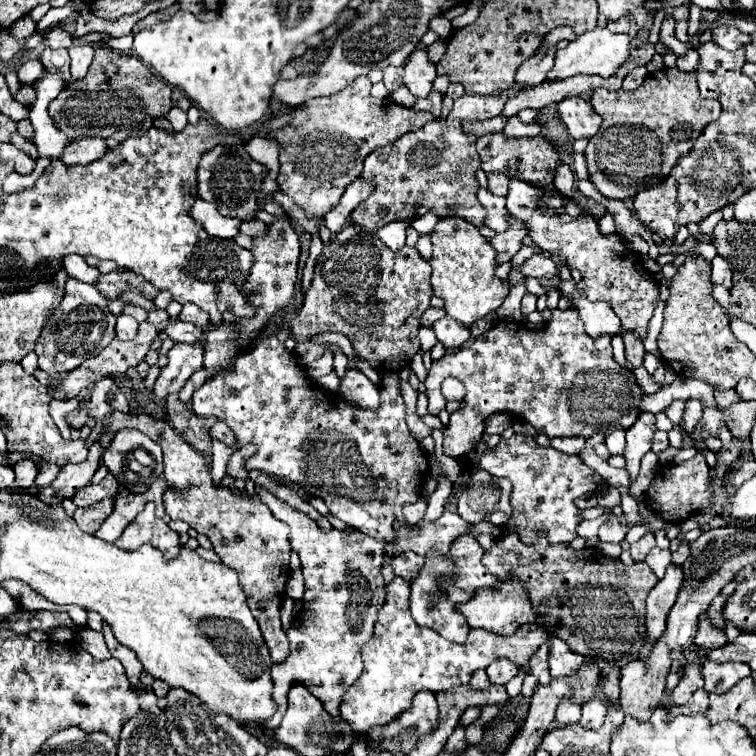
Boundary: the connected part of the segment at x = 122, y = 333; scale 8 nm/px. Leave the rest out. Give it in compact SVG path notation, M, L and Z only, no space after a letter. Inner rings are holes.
M127 314L117 316L117 338L119 340L133 340L137 334L137 326L139 326L139 322L133 316L127 316Z

